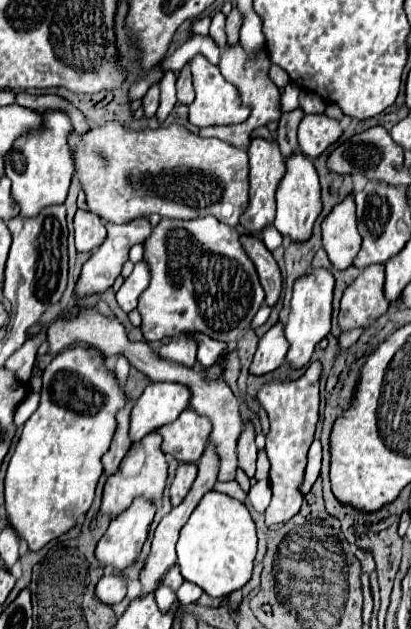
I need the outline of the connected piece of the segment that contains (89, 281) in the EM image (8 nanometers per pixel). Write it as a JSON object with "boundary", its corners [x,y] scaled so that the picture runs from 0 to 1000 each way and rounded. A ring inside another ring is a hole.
{"boundary":[[[338,345],[328,351],[314,351],[304,358],[280,358],[280,355],[260,355],[260,380],[251,383],[251,390],[241,396],[226,399],[226,405],[212,412],[212,418],[202,421],[202,431],[192,437],[192,447],[182,453],[182,472],[202,475],[212,469],[226,469],[226,466],[251,466],[260,463],[285,437],[294,434],[294,421],[314,412],[314,396],[319,390],[328,386],[348,386],[358,380],[358,374],[367,374],[367,358],[363,358],[363,348],[358,345]]]}

